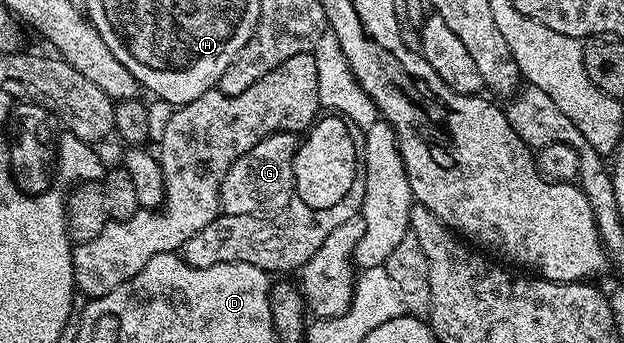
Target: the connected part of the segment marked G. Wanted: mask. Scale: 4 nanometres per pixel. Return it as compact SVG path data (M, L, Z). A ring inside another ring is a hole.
M281 131L260 140L228 169L220 185L218 202L227 215L257 215L270 217L285 212L295 198L294 158L298 152L299 136L292 131Z

